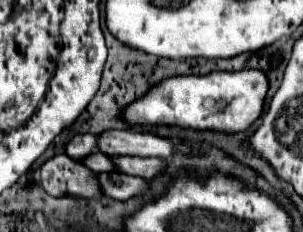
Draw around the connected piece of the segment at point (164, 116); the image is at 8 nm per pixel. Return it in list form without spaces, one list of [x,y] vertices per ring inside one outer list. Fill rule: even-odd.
[[[235,71],[235,73],[209,73],[209,75],[189,75],[173,77],[161,81],[149,95],[137,99],[129,105],[125,117],[129,123],[151,123],[151,125],[181,125],[193,129],[215,129],[215,131],[245,131],[255,123],[263,111],[263,99],[267,93],[267,77],[263,71]]]

